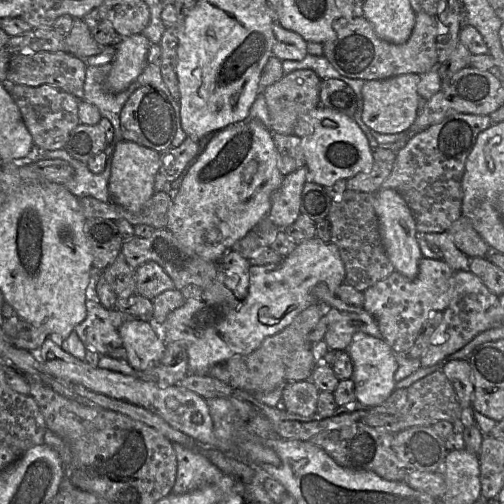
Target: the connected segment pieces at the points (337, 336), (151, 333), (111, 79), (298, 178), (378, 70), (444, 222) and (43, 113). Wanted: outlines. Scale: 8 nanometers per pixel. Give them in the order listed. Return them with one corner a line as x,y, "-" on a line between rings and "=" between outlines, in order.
329,307
325,314
325,324
327,329
324,341
328,348
334,351
347,351
353,335
357,332
382,338
377,322
365,310
350,312
=
130,319
119,328
128,354
128,363
138,372
144,372
162,360
166,344
162,328
154,325
152,320
=
142,33
123,37
115,45
116,54
105,82
110,93
126,90
137,79
148,64
150,46
150,41
=
306,167
287,174
280,188
271,197
271,208
267,218
278,228
292,225
300,215
301,193
309,180
=
416,13
409,39
403,44
394,44
381,39
364,16
353,17
333,39
323,44
323,55
335,70
352,79
380,80
408,73
421,75
438,64
437,39
447,33
448,28
436,16
=
454,113
445,117
438,124
415,134
398,152
391,173
381,188
392,189
400,194
415,219
417,232
421,234
445,232
462,215
461,180
465,162
479,133
492,124
493,122
488,115
=
7,84
7,90
18,106
23,122
30,132
36,148
40,150
64,148
71,132
80,124
78,115
80,99
51,85
32,87

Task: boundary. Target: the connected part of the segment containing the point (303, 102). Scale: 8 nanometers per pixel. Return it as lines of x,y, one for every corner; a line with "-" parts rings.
298,69
262,89
269,110
271,131
294,135
298,119
321,106
321,78
310,69

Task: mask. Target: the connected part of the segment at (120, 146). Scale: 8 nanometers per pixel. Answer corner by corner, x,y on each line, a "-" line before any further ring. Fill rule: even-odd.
121,140
115,142
111,152
111,174
108,189
112,202
128,210
138,211
155,194
154,182
160,168
159,153
134,142

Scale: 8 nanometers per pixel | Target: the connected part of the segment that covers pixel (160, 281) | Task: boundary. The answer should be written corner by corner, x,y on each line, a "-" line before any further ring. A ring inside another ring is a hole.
146,262
135,270
137,294
153,300
164,291
175,288
166,271
156,262

